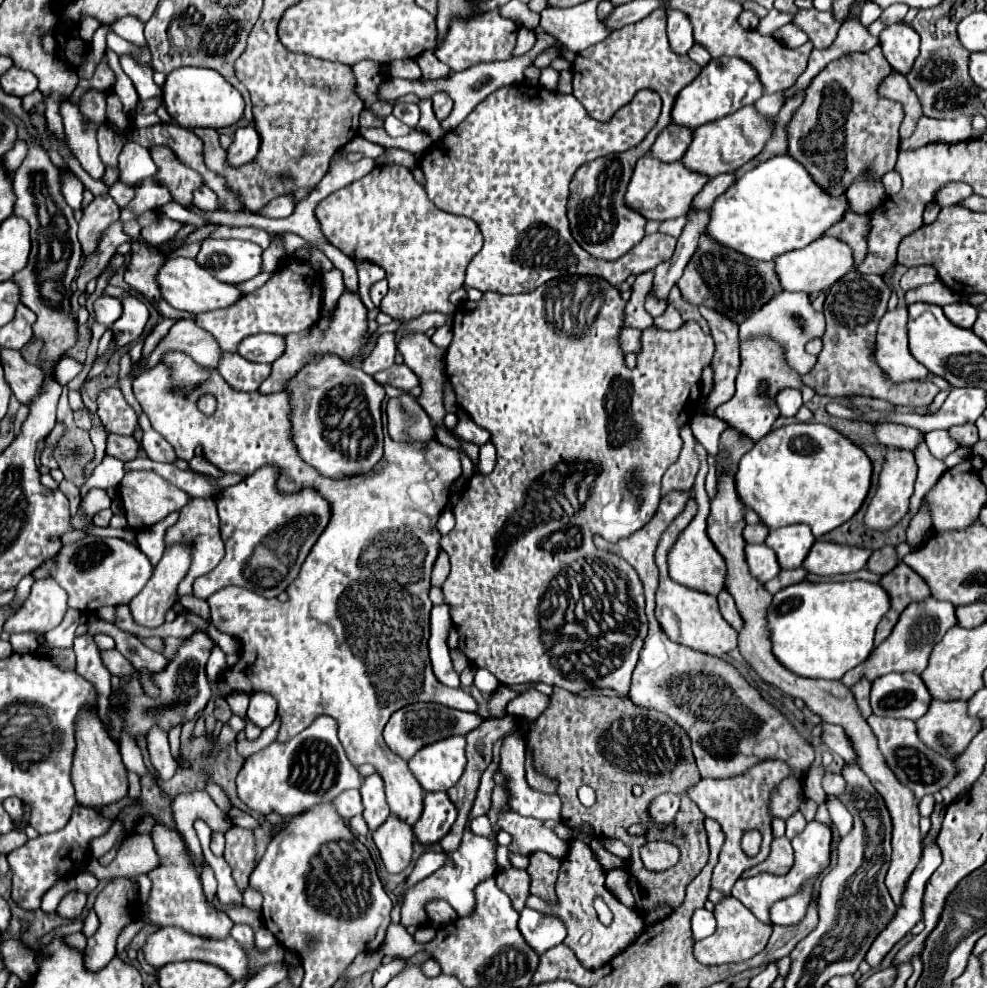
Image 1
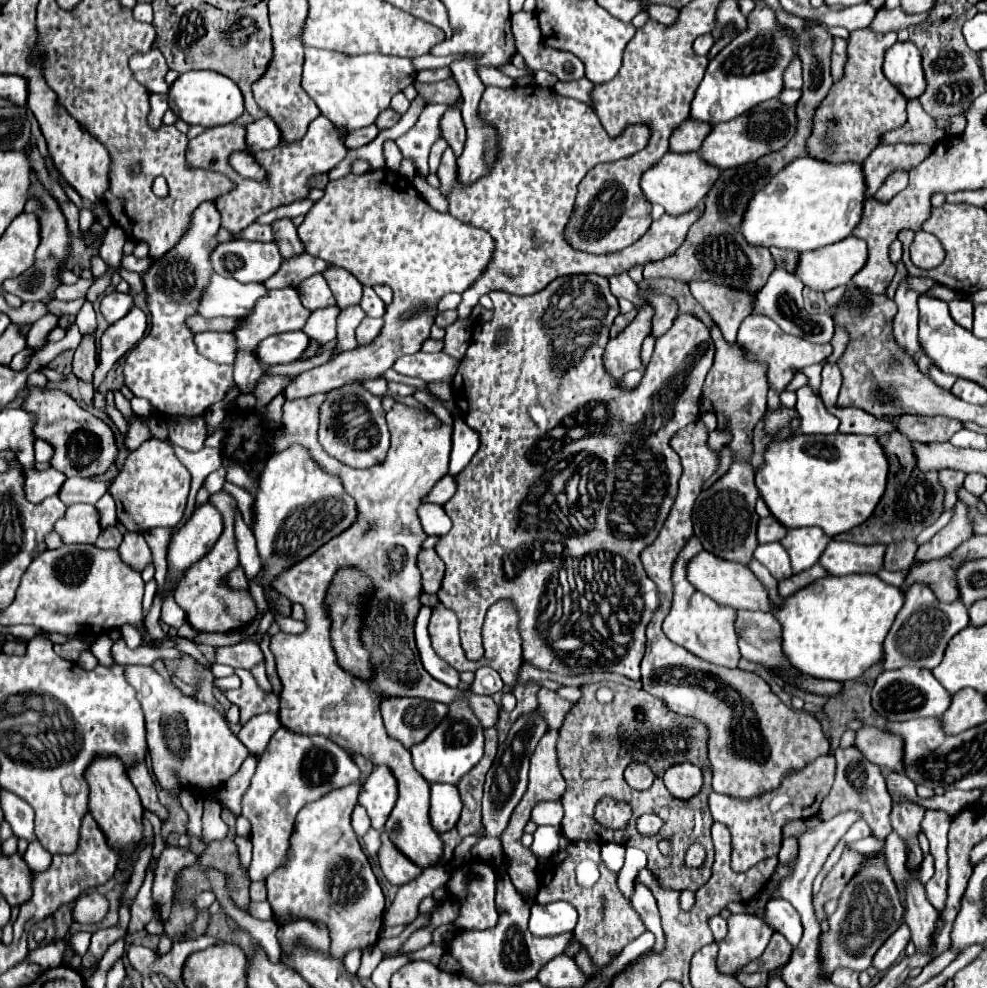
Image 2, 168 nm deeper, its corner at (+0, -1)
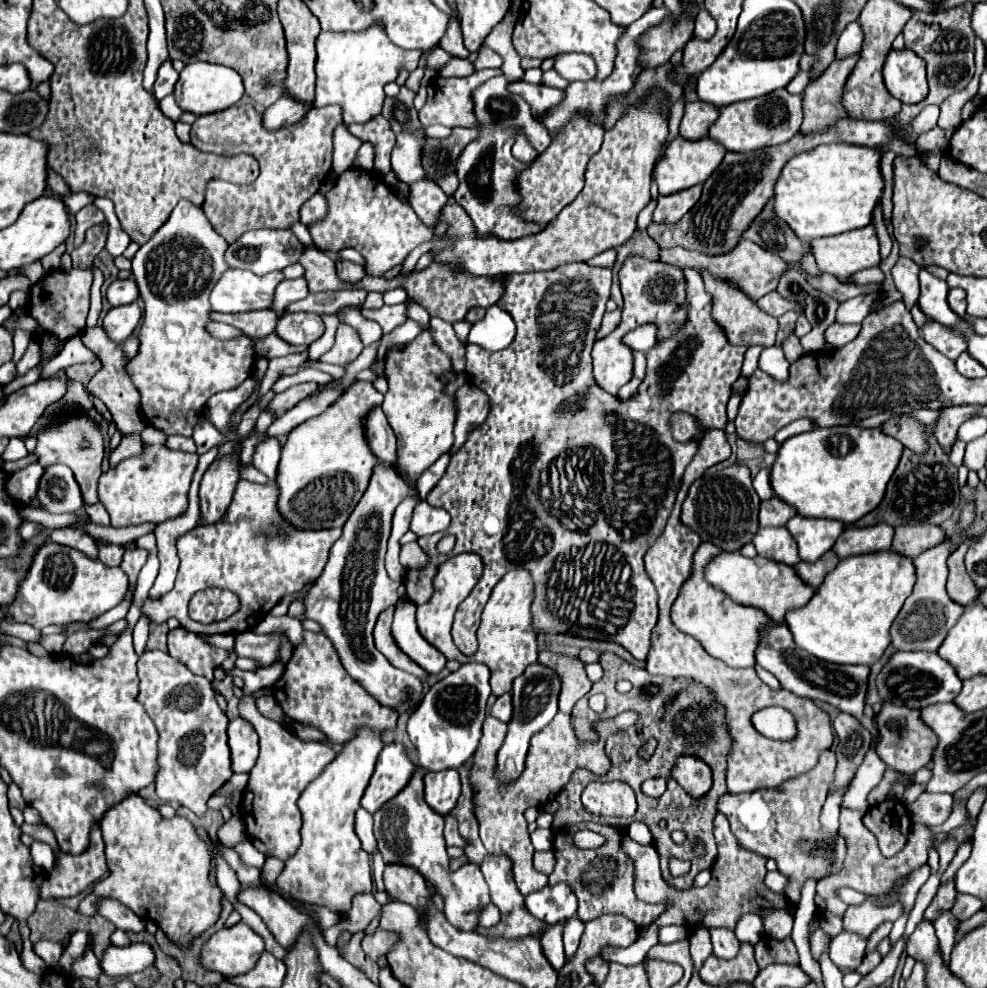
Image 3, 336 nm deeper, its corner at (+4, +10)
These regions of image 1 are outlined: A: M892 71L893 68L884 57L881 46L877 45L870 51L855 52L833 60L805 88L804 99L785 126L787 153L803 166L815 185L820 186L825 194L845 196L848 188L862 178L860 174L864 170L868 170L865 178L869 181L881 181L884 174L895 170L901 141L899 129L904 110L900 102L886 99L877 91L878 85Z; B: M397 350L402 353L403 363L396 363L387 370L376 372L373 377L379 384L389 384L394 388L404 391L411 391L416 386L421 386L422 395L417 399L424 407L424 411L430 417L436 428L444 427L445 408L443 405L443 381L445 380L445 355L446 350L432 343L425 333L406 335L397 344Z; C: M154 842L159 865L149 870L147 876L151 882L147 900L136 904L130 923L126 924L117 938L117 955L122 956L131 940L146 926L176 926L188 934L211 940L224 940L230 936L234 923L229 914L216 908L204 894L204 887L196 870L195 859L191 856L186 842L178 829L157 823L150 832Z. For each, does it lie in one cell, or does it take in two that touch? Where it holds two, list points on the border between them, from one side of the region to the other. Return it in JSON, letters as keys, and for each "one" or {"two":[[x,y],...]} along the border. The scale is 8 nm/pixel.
{"A":"one","B":{"two":[[403,363],[413,371],[419,379],[420,385]]},"C":"one"}

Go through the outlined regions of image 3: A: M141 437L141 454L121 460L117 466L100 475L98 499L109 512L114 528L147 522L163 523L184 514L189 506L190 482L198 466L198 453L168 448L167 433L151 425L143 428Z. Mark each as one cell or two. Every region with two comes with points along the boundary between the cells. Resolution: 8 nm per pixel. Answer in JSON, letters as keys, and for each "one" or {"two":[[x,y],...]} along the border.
{"A":"one"}

